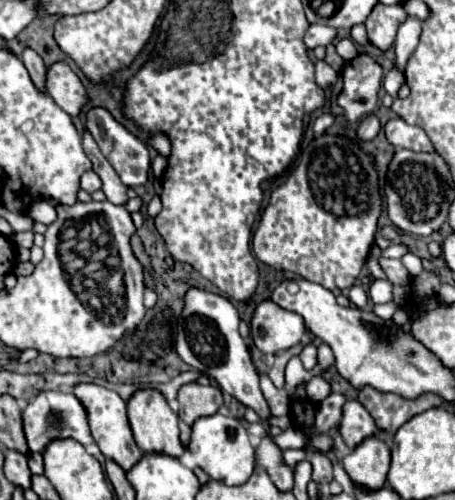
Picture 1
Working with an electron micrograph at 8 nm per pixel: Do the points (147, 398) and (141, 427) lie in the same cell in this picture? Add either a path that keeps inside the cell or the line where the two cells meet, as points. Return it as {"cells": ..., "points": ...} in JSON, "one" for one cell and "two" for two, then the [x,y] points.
{"cells":"one","points":[[135,421]]}

